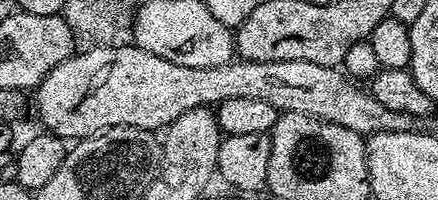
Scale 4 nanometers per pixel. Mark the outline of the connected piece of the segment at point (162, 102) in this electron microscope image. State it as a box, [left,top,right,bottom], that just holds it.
[32,43,420,142]

